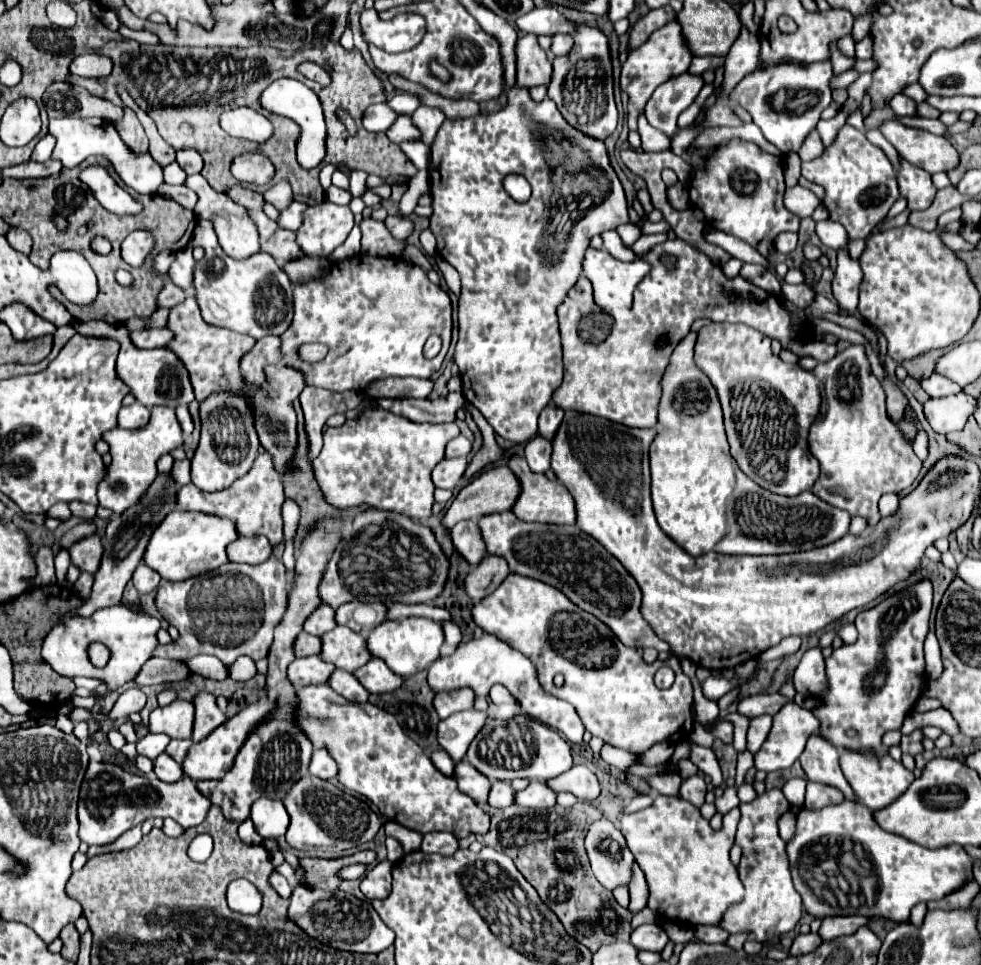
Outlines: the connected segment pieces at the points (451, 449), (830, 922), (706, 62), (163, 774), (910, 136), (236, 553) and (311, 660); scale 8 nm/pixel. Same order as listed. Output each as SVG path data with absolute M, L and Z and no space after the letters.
M463 434L457 436L455 440L451 440L447 444L447 458L455 458L455 456L467 456L471 452L471 440L467 440Z
M833 916L833 918L823 918L823 924L819 928L819 934L825 942L835 940L839 936L847 936L847 934L855 934L855 930L859 930L859 926L869 924L869 918L863 916Z
M707 56L693 58L689 72L691 74L703 74L705 70L715 70L717 66L723 66L723 62L725 62L725 58L707 58Z
M165 752L155 760L155 772L157 772L157 778L163 782L177 782L179 778L183 778L181 764L171 760L171 756Z
M885 122L881 132L907 162L927 170L929 174L951 172L959 166L959 154L947 138L899 122Z
M263 536L253 538L239 538L231 546L227 546L227 556L231 562L245 562L245 564L261 564L273 554L273 546Z
M307 656L293 660L287 668L287 676L295 688L305 688L311 684L325 684L333 670L335 666L323 662L321 656Z

